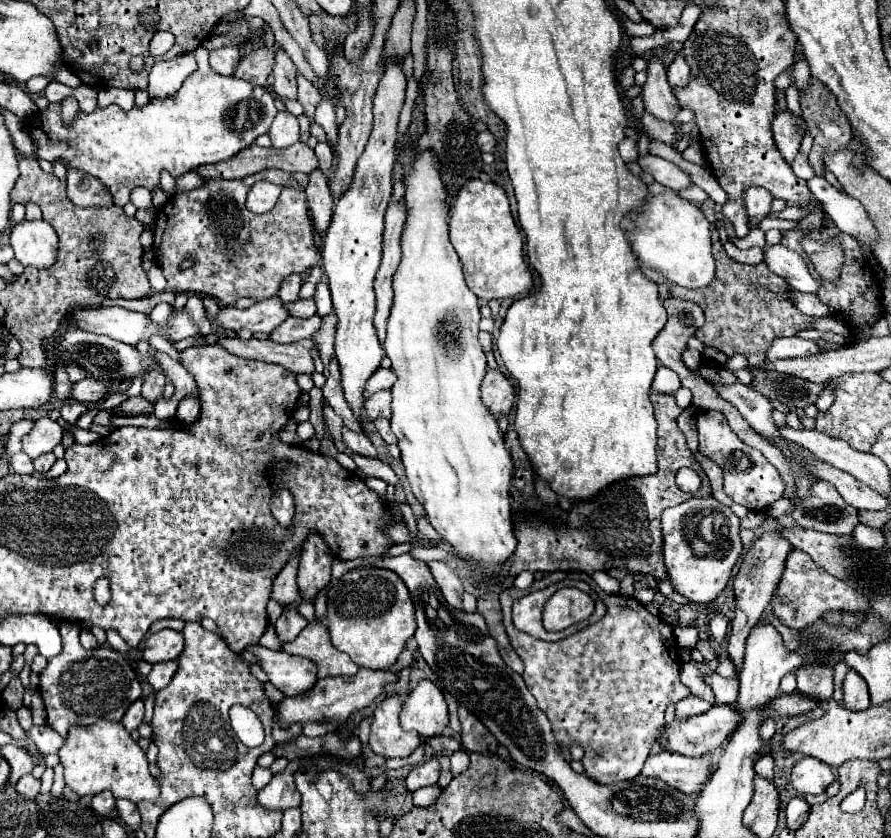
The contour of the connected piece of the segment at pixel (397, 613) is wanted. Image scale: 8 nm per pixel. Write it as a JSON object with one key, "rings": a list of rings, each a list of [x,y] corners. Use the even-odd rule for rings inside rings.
{"rings":[[[354,569],[328,587],[326,625],[332,645],[350,655],[358,667],[388,669],[416,631],[414,605],[404,581],[384,569]]]}

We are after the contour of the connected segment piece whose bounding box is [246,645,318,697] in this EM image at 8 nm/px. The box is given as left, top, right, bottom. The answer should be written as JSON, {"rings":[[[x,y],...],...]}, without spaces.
{"rings":[[[250,645],[246,651],[254,653],[262,661],[262,669],[270,677],[270,683],[274,683],[284,695],[298,695],[312,685],[316,685],[316,665],[306,657],[288,655],[284,651],[272,651],[260,645]]]}

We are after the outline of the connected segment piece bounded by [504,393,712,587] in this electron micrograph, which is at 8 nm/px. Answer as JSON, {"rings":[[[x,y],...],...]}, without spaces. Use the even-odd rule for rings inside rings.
{"rings":[[[650,395],[654,403],[654,413],[658,421],[658,473],[624,479],[614,483],[598,497],[590,501],[574,503],[568,513],[558,509],[558,523],[548,519],[520,515],[514,533],[518,547],[510,559],[510,575],[504,581],[504,587],[512,587],[512,579],[522,571],[608,571],[608,569],[626,569],[632,573],[650,573],[652,577],[666,577],[664,559],[660,555],[662,535],[660,535],[660,515],[666,507],[684,503],[690,497],[710,495],[710,481],[702,467],[696,463],[692,451],[686,447],[686,439],[676,425],[680,407],[674,401],[674,395]],[[682,467],[690,467],[700,475],[700,489],[694,493],[682,493],[676,485],[676,473]]]}

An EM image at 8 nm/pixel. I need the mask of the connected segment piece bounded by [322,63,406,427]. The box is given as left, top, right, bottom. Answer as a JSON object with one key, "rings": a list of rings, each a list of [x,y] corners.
{"rings":[[[388,63],[374,99],[374,129],[362,157],[356,163],[356,175],[352,187],[336,201],[332,223],[324,235],[322,267],[332,291],[332,307],[338,315],[336,329],[336,359],[340,363],[342,389],[348,405],[352,407],[356,419],[364,427],[362,389],[370,375],[380,367],[384,349],[378,341],[374,329],[376,297],[374,297],[374,277],[380,267],[382,257],[382,231],[384,231],[384,211],[392,199],[392,171],[396,163],[396,139],[398,139],[398,115],[404,105],[406,77],[402,65]]]}

